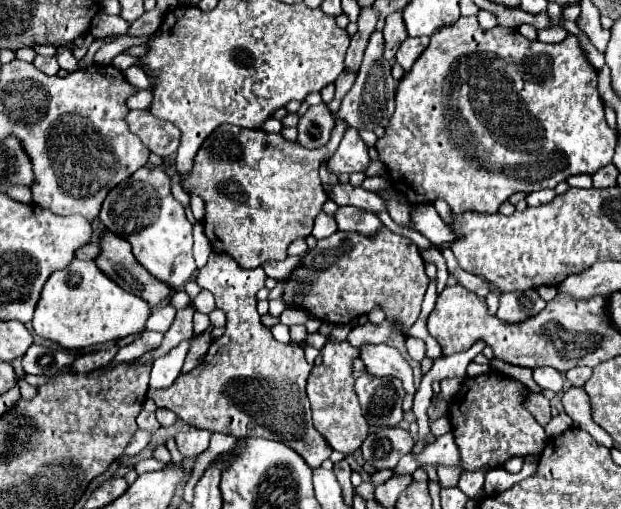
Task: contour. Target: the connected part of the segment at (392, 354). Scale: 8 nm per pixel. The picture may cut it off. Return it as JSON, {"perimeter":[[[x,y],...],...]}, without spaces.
{"perimeter":[[[366,343],[366,345],[360,347],[360,359],[364,361],[366,371],[370,375],[398,377],[398,379],[402,379],[406,393],[410,393],[410,395],[416,393],[416,387],[414,387],[414,381],[412,381],[412,369],[406,363],[406,359],[398,353],[398,349],[384,345],[384,343],[382,345]]]}

